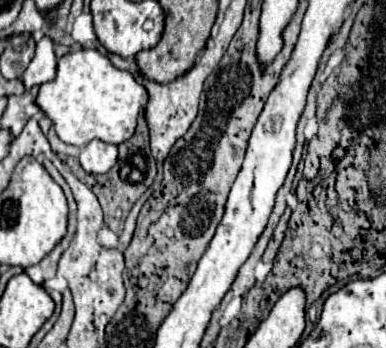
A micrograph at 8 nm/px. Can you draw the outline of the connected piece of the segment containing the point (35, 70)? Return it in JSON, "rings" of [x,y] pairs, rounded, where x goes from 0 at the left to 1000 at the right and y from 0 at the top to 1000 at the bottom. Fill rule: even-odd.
{"rings":[[[114,101],[98,129],[93,129],[93,158],[78,175],[73,198],[57,216],[57,233],[67,244],[67,256],[88,250],[88,244],[109,244],[119,233],[135,233],[145,221],[145,158],[140,158],[140,118]]]}

